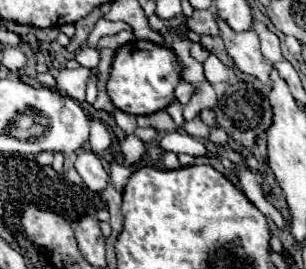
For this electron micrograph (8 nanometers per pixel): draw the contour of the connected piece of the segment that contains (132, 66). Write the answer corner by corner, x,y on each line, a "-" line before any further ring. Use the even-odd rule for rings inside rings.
131,42
117,50
113,70
107,82
107,94
113,104
127,114
153,114
173,102
175,82
181,78
181,66
175,54
151,42

